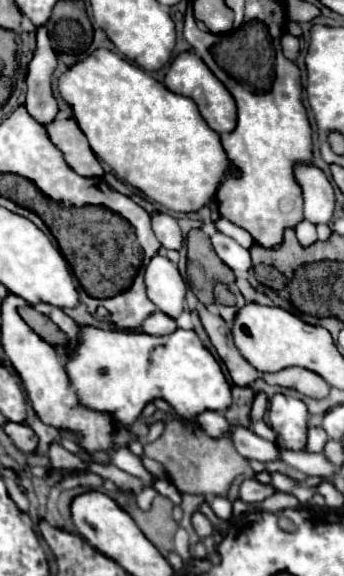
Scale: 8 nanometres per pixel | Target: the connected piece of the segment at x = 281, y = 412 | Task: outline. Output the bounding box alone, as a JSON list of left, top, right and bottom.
[270,395,308,449]

